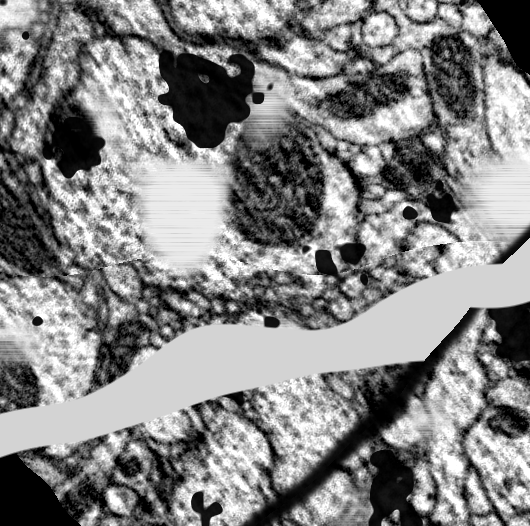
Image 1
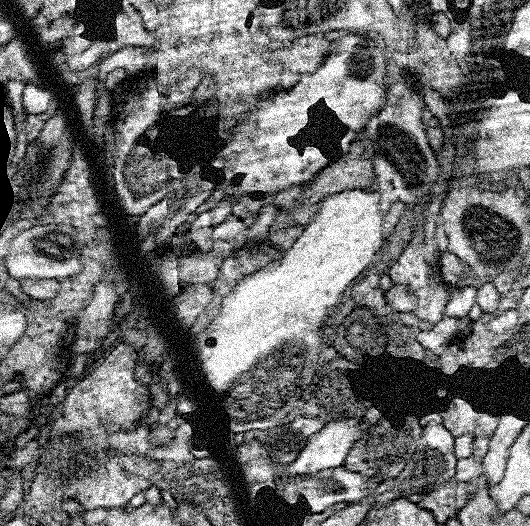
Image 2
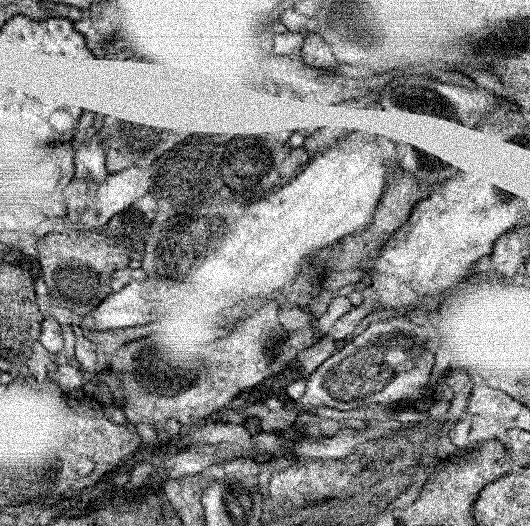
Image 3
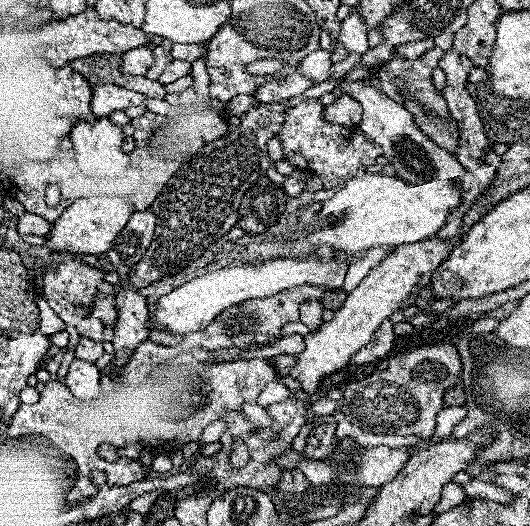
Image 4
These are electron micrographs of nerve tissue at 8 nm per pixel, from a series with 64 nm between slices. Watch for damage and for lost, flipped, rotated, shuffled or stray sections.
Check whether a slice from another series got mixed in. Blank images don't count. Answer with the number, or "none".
1

